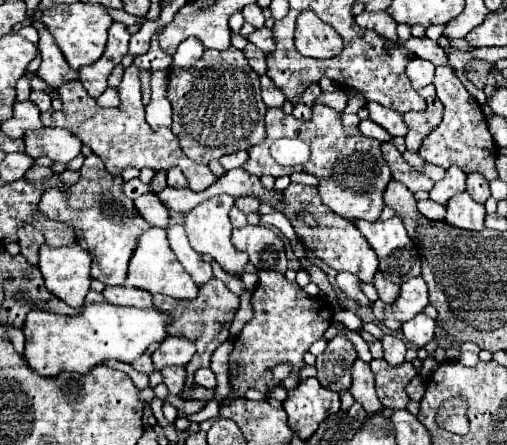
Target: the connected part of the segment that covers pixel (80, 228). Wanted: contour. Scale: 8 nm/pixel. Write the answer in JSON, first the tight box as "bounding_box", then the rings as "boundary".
{"bounding_box":[40,155,150,285],"boundary":[[[90,155],[86,157],[82,169],[80,169],[80,181],[76,185],[68,187],[70,193],[64,195],[60,193],[60,189],[50,189],[42,195],[40,201],[40,209],[42,213],[46,213],[46,217],[56,219],[56,221],[70,221],[70,225],[74,225],[76,233],[78,233],[78,243],[92,255],[92,279],[98,279],[106,285],[122,285],[126,281],[126,269],[128,269],[128,261],[136,249],[136,243],[140,239],[140,235],[144,231],[150,229],[150,225],[140,217],[138,209],[134,207],[134,203],[122,193],[122,177],[120,175],[112,175],[106,171],[104,163]]]}

